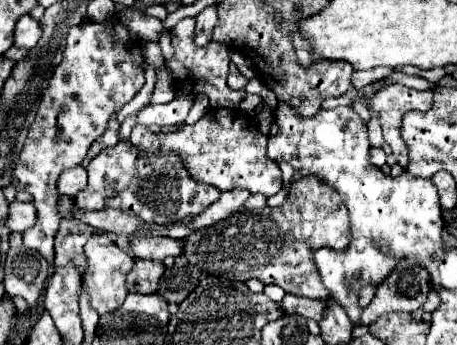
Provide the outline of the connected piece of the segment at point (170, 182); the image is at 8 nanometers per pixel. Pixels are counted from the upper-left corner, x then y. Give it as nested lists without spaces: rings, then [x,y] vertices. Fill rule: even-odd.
[[[119,141],[115,147],[101,151],[87,165],[87,175],[87,189],[75,197],[79,207],[113,207],[157,225],[177,223],[183,217],[195,217],[219,199],[219,189],[213,185],[199,185],[199,181],[191,181],[187,169],[183,169],[183,161],[179,161],[175,153],[139,153],[131,141]],[[121,167],[125,169],[121,171]]]

